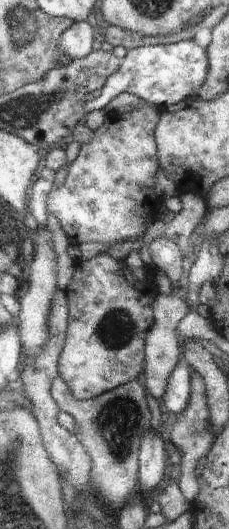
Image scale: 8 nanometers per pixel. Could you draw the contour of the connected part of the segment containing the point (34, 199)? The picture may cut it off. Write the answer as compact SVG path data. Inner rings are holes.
M46 166L40 168L37 183L32 185L29 196L29 214L32 216L30 224L39 229L47 223L48 209L46 206L47 196L54 190L53 181L55 171Z

